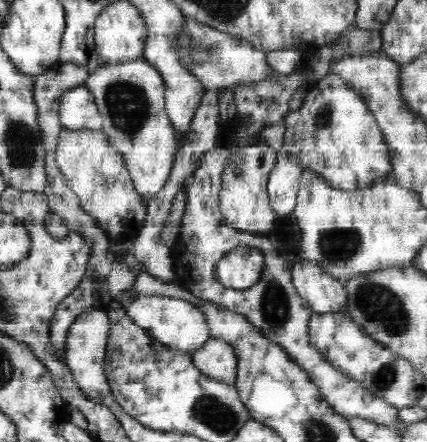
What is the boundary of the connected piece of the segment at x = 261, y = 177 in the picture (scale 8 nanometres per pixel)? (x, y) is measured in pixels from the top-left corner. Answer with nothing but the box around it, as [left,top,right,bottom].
[219,142,278,232]

